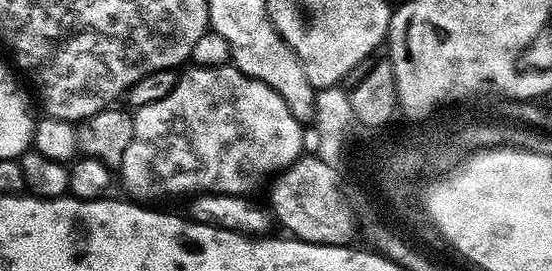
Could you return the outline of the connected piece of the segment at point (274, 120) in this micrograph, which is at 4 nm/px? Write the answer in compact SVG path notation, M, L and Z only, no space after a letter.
M233 64L226 65L195 66L192 70L184 69L182 71L184 74L180 73L178 75L173 92L169 92L169 96L165 96L165 100L153 100L134 111L133 140L129 144L129 148L125 148L123 162L117 168L118 177L119 174L123 177L123 186L131 193L128 195L132 199L143 204L155 204L158 203L155 202L158 198L183 198L186 194L189 194L188 196L198 196L208 192L251 196L256 193L254 190L267 177L266 182L272 176L279 174L280 171L287 170L294 162L304 156L303 130L305 130L305 126L304 123L297 121L293 116L293 112L289 112L289 104L285 104L285 100L281 100L281 96L277 96L277 92L273 92L273 88L269 88L269 84L265 84L256 78L251 78L248 74L242 74Z

